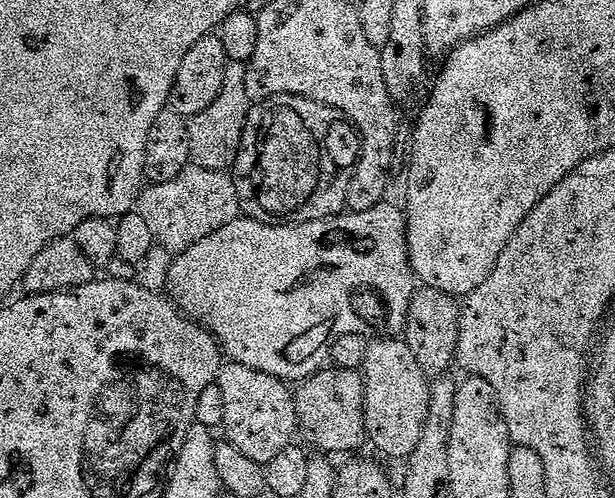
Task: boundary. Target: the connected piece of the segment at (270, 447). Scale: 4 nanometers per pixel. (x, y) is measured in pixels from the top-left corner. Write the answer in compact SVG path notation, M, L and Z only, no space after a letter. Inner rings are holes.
M228 363L221 368L218 378L219 389L220 397L224 400L224 429L228 432L225 433L226 440L234 447L238 447L238 451L242 451L242 455L254 459L254 463L265 466L270 463L270 459L275 459L280 452L286 451L288 445L293 444L295 437L292 436L298 433L296 399L293 390L285 382L257 369Z

